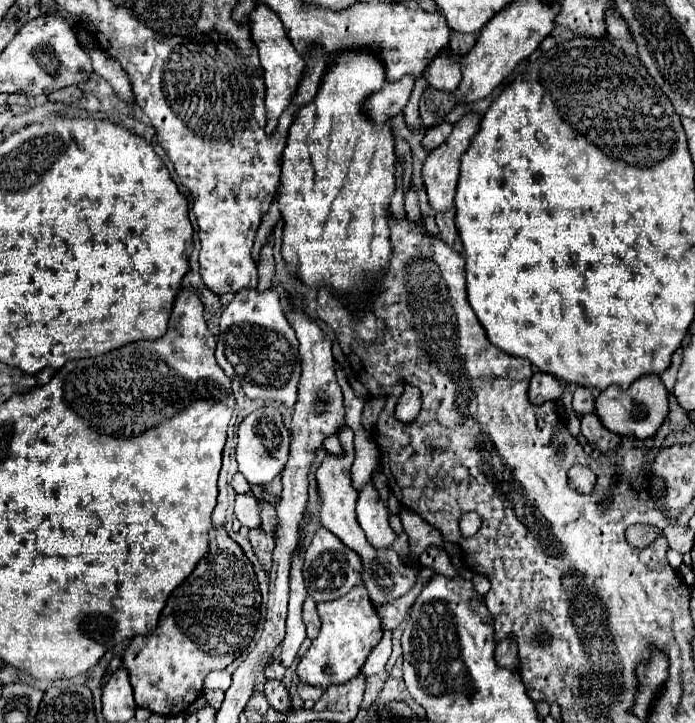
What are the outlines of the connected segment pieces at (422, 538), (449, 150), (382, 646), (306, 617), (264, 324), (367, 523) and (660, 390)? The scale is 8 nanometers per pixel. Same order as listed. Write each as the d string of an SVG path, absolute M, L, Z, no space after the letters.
M403 509L399 513L401 521L403 521L403 527L405 527L405 533L409 535L409 543L411 543L411 551L407 555L407 559L411 561L417 561L417 557L431 545L435 547L443 547L445 541L441 537L441 533L431 527L429 523L425 523L417 513L409 511L409 509Z
M467 113L461 121L455 123L455 129L449 135L449 139L443 145L439 145L437 149L433 149L423 163L421 177L423 177L423 183L425 183L429 205L437 213L453 207L453 195L455 195L455 185L457 185L457 177L459 177L459 161L461 161L461 155L467 151L473 135L477 133L477 127L479 127L479 115L477 113Z
M385 631L383 641L371 651L371 655L367 657L361 673L363 673L365 677L371 677L371 675L381 673L381 671L385 669L385 665L387 665L389 655L391 655L391 631Z
M307 597L305 603L303 603L303 621L305 621L305 627L307 627L307 637L309 639L315 639L317 633L319 633L321 621L319 621L319 615L317 615L313 597Z
M241 289L233 301L223 309L221 333L217 337L217 363L231 377L241 383L249 399L281 401L287 409L297 403L297 385L301 379L299 341L289 325L277 291Z
M367 483L359 491L359 501L357 501L357 521L361 529L367 535L367 541L375 549L389 549L391 543L395 541L395 533L389 527L389 515L379 499L379 493L371 483Z
M643 375L637 381L631 383L631 387L623 393L617 387L609 387L607 391L601 391L601 395L595 399L595 411L601 419L601 423L623 437L637 437L647 439L653 437L655 431L661 427L669 413L669 401L667 401L667 389L659 375Z

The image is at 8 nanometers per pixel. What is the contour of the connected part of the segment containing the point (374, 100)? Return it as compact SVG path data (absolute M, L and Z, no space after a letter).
M403 77L401 81L387 83L383 91L373 93L373 97L369 97L367 113L373 117L373 121L379 123L385 121L387 117L395 117L407 105L413 87L415 87L415 77Z

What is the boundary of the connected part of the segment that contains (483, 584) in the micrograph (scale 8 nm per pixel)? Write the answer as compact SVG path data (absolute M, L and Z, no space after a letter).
M474 574L472 577L472 583L475 587L475 591L479 597L483 597L491 588L490 581L483 575Z

